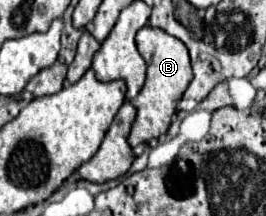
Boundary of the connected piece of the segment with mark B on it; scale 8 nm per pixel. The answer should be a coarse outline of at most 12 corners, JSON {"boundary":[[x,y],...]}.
{"boundary":[[146,25],[136,45],[148,65],[130,101],[130,147],[168,131],[192,81],[180,39]]}

